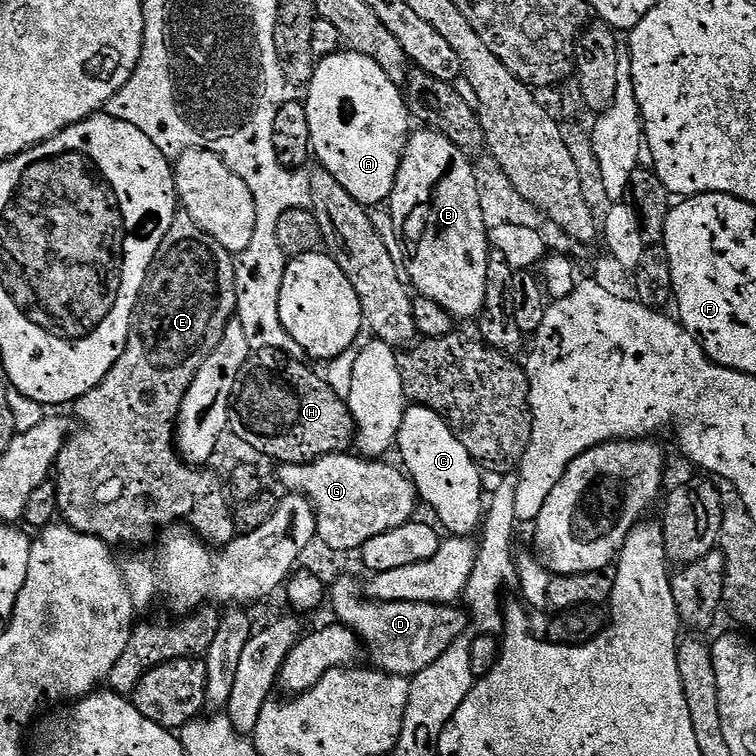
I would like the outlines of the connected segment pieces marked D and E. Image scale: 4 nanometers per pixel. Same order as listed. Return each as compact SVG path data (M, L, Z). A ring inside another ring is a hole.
M344 576L330 588L330 604L337 621L359 636L366 649L366 656L373 660L379 671L390 676L411 678L430 662L438 662L459 636L465 635L470 620L465 609L450 604L427 604L426 602L382 602L375 598L364 600L362 584Z
M177 211L174 222L170 222L170 230L166 230L166 238L162 238L162 246L158 246L158 254L154 254L154 262L150 262L146 282L142 286L140 297L136 303L136 311L132 313L132 325L126 342L126 350L122 350L118 362L114 362L114 366L106 374L106 378L102 378L102 382L98 382L98 386L94 386L94 390L90 390L80 400L75 401L76 416L84 425L77 432L75 429L69 435L68 441L64 443L58 454L54 469L54 483L58 490L58 506L60 507L58 516L63 523L76 532L98 538L110 546L117 546L116 544L144 546L147 545L144 544L147 540L155 541L161 530L167 530L179 524L187 526L209 546L223 546L236 539L238 533L232 517L234 508L226 495L226 488L221 477L219 480L214 473L207 472L209 470L207 467L189 464L181 457L176 446L176 425L180 418L180 407L186 398L186 390L190 390L202 362L206 362L206 358L210 358L210 354L214 354L218 342L222 342L222 334L226 334L226 326L234 319L235 314L236 261L233 253L228 252L226 246L222 246L222 242L218 242L210 234L206 234L206 230L202 230L202 226L198 226L198 222L194 222L194 218L190 218L187 212Z

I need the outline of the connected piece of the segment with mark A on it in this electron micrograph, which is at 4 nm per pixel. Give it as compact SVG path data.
M341 50L325 56L316 64L316 73L306 85L306 103L310 118L312 151L319 167L326 169L357 202L365 206L380 204L391 197L400 159L410 135L410 113L401 85L386 78L386 70L370 58L351 50Z

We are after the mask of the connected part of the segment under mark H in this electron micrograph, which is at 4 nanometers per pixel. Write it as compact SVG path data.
M273 348L253 351L242 366L232 392L232 407L228 409L228 427L248 448L282 464L312 464L324 456L339 456L353 447L356 423L348 409L348 401L304 365L303 359L287 356Z

